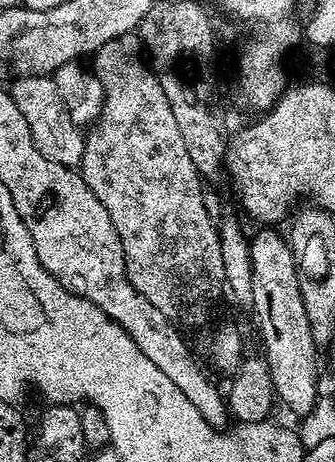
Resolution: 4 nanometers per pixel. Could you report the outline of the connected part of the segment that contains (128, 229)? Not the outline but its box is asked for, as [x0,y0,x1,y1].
[80,32,226,320]

